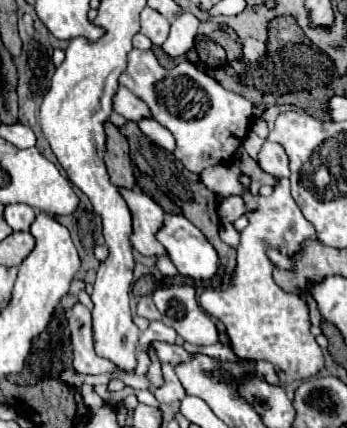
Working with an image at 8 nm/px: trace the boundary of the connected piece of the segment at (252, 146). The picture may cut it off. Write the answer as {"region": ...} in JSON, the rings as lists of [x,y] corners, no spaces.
{"region":[[[250,131],[250,133],[246,135],[246,139],[244,139],[244,149],[248,151],[248,155],[250,155],[252,159],[258,161],[258,153],[260,153],[260,149],[262,149],[262,143],[264,143],[264,139],[258,137],[254,131]]]}

